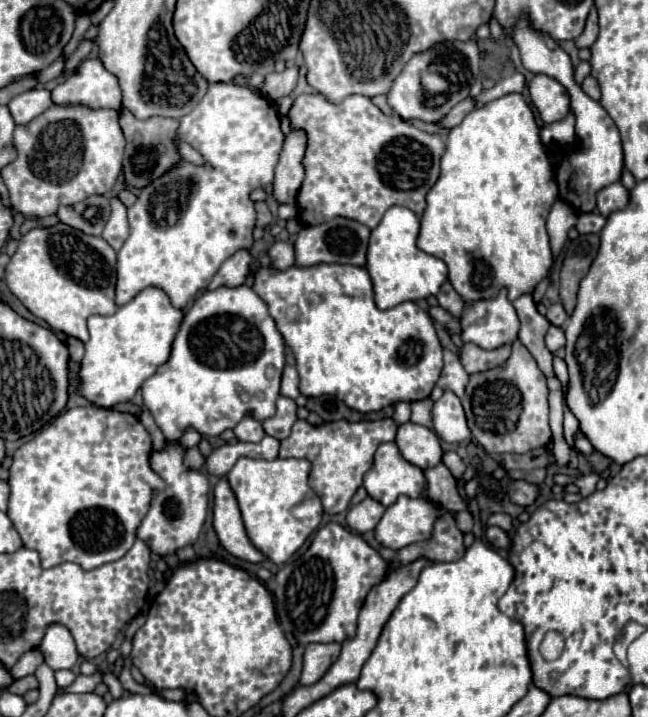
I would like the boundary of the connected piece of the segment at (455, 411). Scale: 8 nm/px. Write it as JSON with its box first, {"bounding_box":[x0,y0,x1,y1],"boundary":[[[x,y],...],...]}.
{"bounding_box":[431,390,471,444],"boundary":[[[449,390],[443,392],[443,396],[437,402],[433,402],[431,422],[439,438],[443,438],[449,444],[461,444],[471,438],[471,430],[467,426],[463,406],[459,398]]]}

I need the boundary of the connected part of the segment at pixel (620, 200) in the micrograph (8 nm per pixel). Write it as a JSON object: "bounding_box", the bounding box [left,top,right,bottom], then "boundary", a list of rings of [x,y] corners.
{"bounding_box":[597,182,627,216],"boundary":[[[615,182],[611,186],[605,186],[597,194],[597,210],[599,214],[607,216],[611,210],[621,210],[627,206],[627,188],[621,182]]]}

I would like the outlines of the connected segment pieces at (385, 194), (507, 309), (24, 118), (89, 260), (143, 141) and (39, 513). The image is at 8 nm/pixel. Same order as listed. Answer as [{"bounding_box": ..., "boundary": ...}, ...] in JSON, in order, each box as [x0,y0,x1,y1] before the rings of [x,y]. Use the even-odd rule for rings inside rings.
[{"bounding_box":[291,94,443,228],"boundary":[[[301,94],[291,110],[291,128],[299,126],[307,130],[307,154],[303,160],[305,180],[297,194],[299,220],[303,226],[317,226],[331,218],[343,216],[375,228],[387,208],[399,204],[413,210],[417,216],[425,210],[425,196],[439,178],[439,158],[443,156],[443,138],[439,134],[427,134],[399,116],[385,116],[367,96],[347,96],[339,104],[331,104],[323,94]]]},{"bounding_box":[463,288,519,350],"boundary":[[[507,288],[491,300],[477,300],[463,306],[463,342],[473,342],[483,350],[495,350],[517,340],[519,320],[507,300]]]},{"bounding_box":[9,88,53,124],"boundary":[[[33,88],[29,92],[15,96],[9,102],[9,110],[17,124],[27,124],[33,118],[37,118],[43,110],[47,110],[47,106],[51,106],[51,104],[53,104],[53,100],[51,100],[49,88]]]},{"bounding_box":[5,224,115,342],"boundary":[[[55,224],[51,228],[35,228],[27,232],[17,246],[17,252],[11,256],[5,268],[5,282],[9,290],[25,304],[29,312],[37,318],[45,320],[53,330],[61,330],[67,336],[75,336],[81,342],[89,340],[87,318],[91,314],[115,314],[115,250],[99,236],[79,234],[79,230],[71,230],[71,226]]]},{"bounding_box":[119,108,181,188],"boundary":[[[123,108],[119,124],[121,124],[123,134],[127,138],[127,162],[131,164],[131,170],[123,170],[123,172],[125,172],[125,180],[127,180],[129,186],[143,188],[143,186],[147,186],[147,182],[155,180],[159,174],[165,174],[167,170],[171,170],[171,166],[175,166],[175,162],[181,160],[179,152],[177,152],[177,146],[173,144],[175,126],[177,126],[175,118],[137,120],[129,110]],[[141,154],[147,154],[147,170],[133,170],[135,164],[137,164],[137,158],[141,160]]]},{"bounding_box":[7,406,163,570],"boundary":[[[99,406],[61,412],[15,452],[9,468],[11,498],[7,516],[19,532],[23,546],[39,552],[43,568],[75,562],[85,570],[93,570],[125,556],[137,540],[139,522],[147,514],[153,494],[163,490],[161,478],[149,466],[149,456],[151,438],[137,416]]]}]

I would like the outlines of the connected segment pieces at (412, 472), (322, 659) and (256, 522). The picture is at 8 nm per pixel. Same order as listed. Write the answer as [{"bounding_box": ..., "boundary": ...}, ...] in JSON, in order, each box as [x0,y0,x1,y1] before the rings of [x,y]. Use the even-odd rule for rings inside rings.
[{"bounding_box":[363,442,425,506],"boundary":[[[387,442],[377,448],[373,464],[363,476],[363,486],[373,500],[391,506],[401,494],[409,498],[423,496],[425,476],[421,468],[401,458],[395,442]]]},{"bounding_box":[301,642,341,686],"boundary":[[[331,642],[331,644],[311,644],[305,648],[305,658],[303,658],[303,672],[301,672],[301,684],[311,686],[315,684],[327,670],[329,666],[339,658],[341,646]]]},{"bounding_box":[227,458,323,564],"boundary":[[[239,458],[235,462],[235,466],[231,468],[231,472],[227,474],[227,480],[237,496],[249,540],[265,558],[269,558],[275,564],[287,562],[305,544],[305,540],[311,536],[311,532],[317,530],[317,526],[321,524],[323,506],[321,506],[319,496],[307,484],[309,470],[311,470],[311,462],[297,460],[297,458],[287,458],[287,460],[275,458],[271,462],[263,460],[263,458]]]}]

